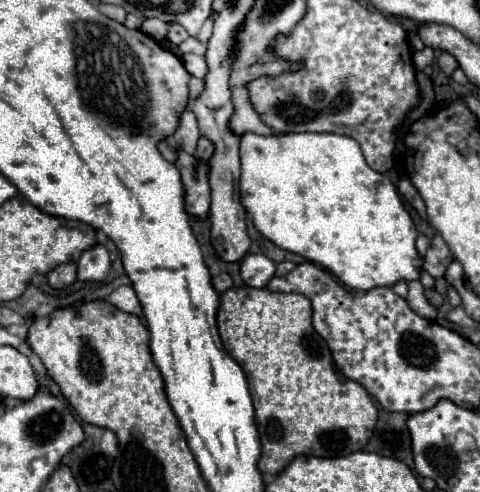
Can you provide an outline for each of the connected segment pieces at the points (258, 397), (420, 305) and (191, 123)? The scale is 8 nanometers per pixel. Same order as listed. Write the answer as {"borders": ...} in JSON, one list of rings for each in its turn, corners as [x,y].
{"borders":[[[[230,288],[222,294],[218,310],[218,330],[226,352],[242,366],[250,394],[256,408],[258,432],[264,434],[262,440],[262,458],[258,462],[260,472],[280,474],[294,456],[320,456],[334,458],[346,456],[348,452],[362,450],[374,434],[378,420],[378,410],[366,392],[366,388],[340,372],[334,366],[332,354],[324,338],[312,328],[312,304],[302,294],[282,294],[268,292],[266,288]]],[[[418,280],[408,284],[408,296],[406,296],[408,306],[422,318],[426,320],[436,320],[436,308],[428,304],[428,300],[424,298],[424,288]]],[[[186,110],[182,114],[180,126],[172,138],[180,150],[184,150],[188,154],[196,152],[196,142],[200,138],[200,130],[196,128],[196,116],[192,116],[192,110]]]]}

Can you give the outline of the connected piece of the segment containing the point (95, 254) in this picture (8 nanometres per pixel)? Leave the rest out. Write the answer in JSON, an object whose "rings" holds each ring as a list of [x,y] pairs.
{"rings":[[[94,246],[82,252],[80,260],[76,262],[76,276],[80,282],[102,282],[110,270],[110,256],[104,246]]]}

